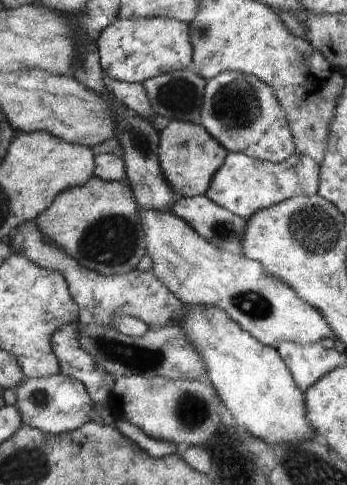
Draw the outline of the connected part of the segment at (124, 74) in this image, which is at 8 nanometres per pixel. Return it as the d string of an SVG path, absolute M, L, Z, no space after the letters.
M173 18L117 19L98 36L100 62L112 80L143 83L146 79L192 67L193 41L189 23Z

